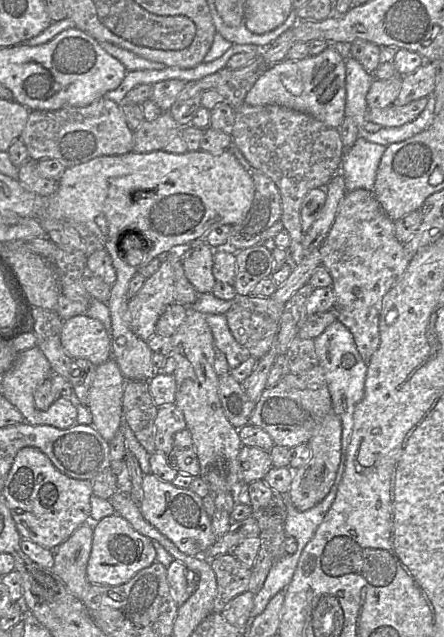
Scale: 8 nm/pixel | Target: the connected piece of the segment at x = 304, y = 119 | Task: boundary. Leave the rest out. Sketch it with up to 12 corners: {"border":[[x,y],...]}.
{"border":[[279,105],[235,108],[232,143],[270,177],[289,262],[304,197],[340,173],[339,130]]}

